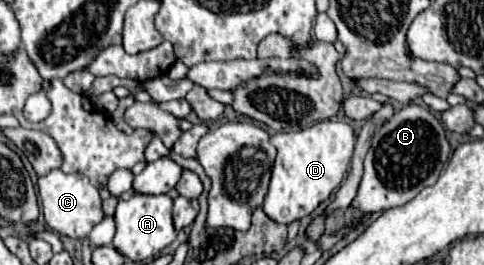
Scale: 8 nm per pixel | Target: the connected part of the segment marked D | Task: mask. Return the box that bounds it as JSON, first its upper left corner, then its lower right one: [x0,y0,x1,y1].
[262,119,356,225]

